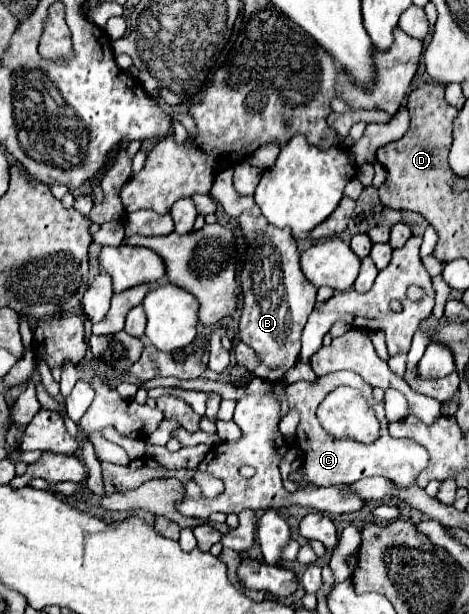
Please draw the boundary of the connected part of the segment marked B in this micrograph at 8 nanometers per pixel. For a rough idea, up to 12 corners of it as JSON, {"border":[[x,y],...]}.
{"border":[[233,168],[209,194],[239,224],[239,340],[257,378],[299,360],[317,288],[291,230],[271,226]]}

